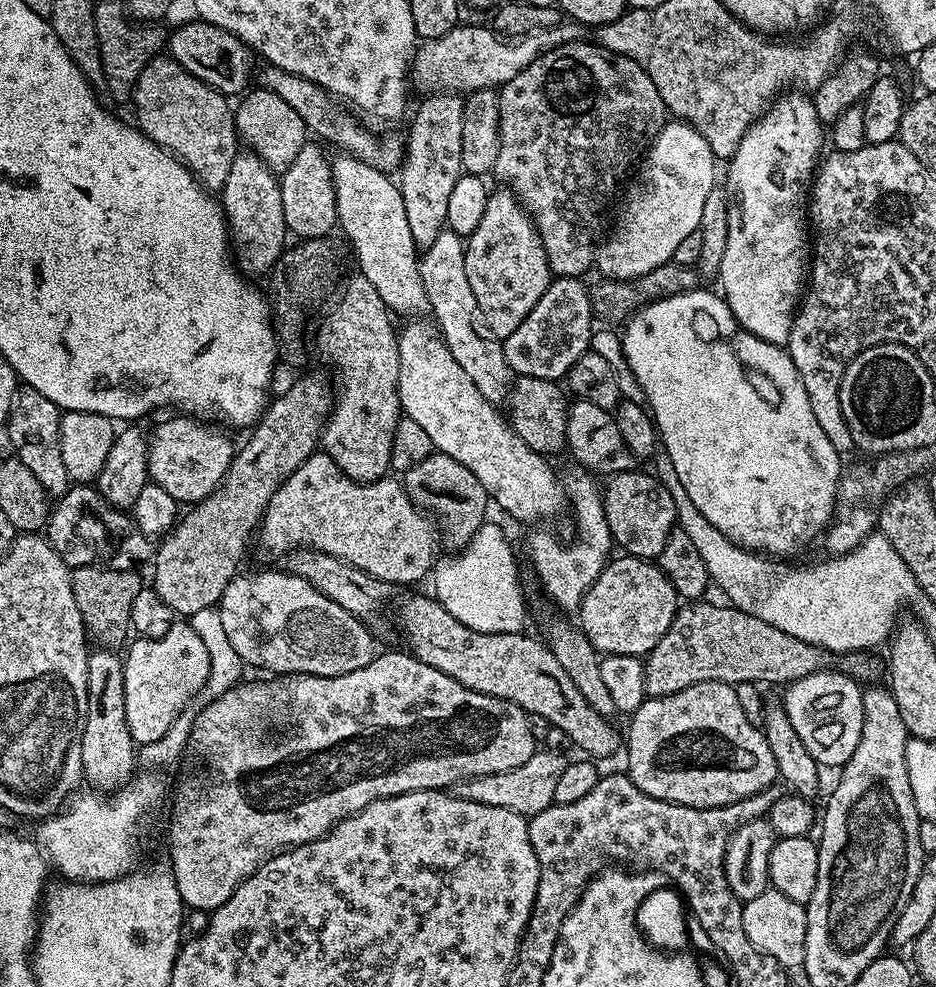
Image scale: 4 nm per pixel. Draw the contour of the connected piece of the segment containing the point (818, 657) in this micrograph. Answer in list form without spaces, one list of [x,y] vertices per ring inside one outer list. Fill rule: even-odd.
[[[688,602],[677,607],[670,630],[662,634],[654,650],[648,653],[644,660],[644,677],[649,697],[669,696],[698,682],[741,686],[761,680],[764,684],[787,686],[794,680],[833,667],[833,653],[824,648],[802,642],[786,634],[786,630],[778,630],[778,626],[770,626],[740,608],[704,603]]]

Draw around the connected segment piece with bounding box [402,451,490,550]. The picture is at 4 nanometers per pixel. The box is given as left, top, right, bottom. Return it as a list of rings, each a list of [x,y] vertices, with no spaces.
[[[433,451],[418,466],[410,466],[410,470],[402,473],[404,492],[417,508],[438,517],[439,527],[442,529],[442,540],[452,547],[452,550],[464,548],[474,538],[476,531],[486,523],[484,516],[490,509],[490,497],[487,490],[462,466],[462,462],[454,462],[446,454]]]

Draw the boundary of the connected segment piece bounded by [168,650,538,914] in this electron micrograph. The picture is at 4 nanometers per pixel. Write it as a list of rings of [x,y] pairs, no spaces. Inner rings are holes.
[[[407,650],[383,652],[373,656],[372,661],[366,666],[350,670],[350,674],[341,676],[292,674],[287,678],[256,680],[253,684],[240,682],[221,691],[224,693],[217,700],[209,699],[202,711],[196,713],[190,748],[191,751],[196,751],[198,759],[208,763],[209,772],[205,776],[188,776],[177,786],[176,801],[172,804],[172,825],[168,828],[168,852],[172,855],[170,871],[185,909],[209,914],[215,912],[218,906],[228,901],[230,894],[234,894],[241,882],[250,874],[254,874],[269,856],[294,848],[297,844],[308,844],[312,840],[317,840],[320,836],[326,835],[339,820],[344,820],[355,812],[361,812],[363,808],[370,806],[370,802],[407,792],[425,792],[431,788],[448,790],[462,780],[473,780],[476,776],[514,770],[514,766],[522,766],[522,762],[526,762],[526,758],[530,758],[538,750],[538,742],[530,734],[528,713],[522,711],[517,704],[470,690],[454,682],[454,678],[442,674],[442,670],[426,666],[426,662],[422,662]],[[287,724],[292,733],[289,736],[280,736]]]

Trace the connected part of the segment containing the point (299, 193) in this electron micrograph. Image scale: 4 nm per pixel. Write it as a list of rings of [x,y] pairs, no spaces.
[[[306,142],[302,150],[298,150],[298,158],[290,162],[290,166],[279,177],[280,189],[282,190],[282,214],[288,227],[289,233],[301,241],[318,240],[327,237],[331,228],[337,227],[336,219],[336,191],[332,185],[332,165],[329,157],[324,157],[324,152],[319,148],[319,143]]]

